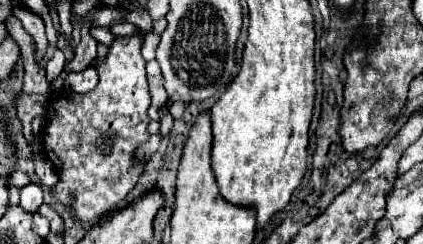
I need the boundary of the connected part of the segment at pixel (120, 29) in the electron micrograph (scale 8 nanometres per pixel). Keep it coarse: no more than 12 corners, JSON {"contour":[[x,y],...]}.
{"contour":[[117,23],[111,27],[113,35],[139,35],[143,33],[133,23]]}

